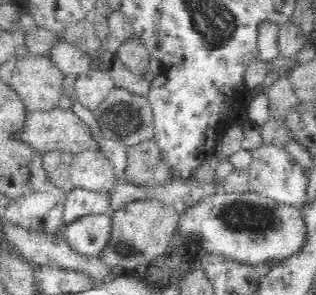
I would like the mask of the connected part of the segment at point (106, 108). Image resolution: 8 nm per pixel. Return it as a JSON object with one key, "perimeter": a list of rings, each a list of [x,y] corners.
{"perimeter":[[[114,87],[99,105],[92,109],[92,114],[98,123],[103,137],[117,139],[126,145],[140,142],[152,132],[153,111],[149,101],[122,88]]]}

